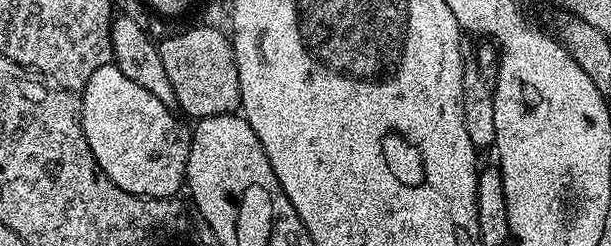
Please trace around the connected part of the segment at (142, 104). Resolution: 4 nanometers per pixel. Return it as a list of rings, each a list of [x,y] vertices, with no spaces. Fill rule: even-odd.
[[[113,63],[100,67],[100,71],[88,79],[80,100],[88,147],[92,147],[102,174],[112,179],[116,187],[137,197],[167,199],[173,198],[178,188],[183,188],[191,130],[182,126],[183,118],[171,106],[160,103],[156,95],[132,83]]]

